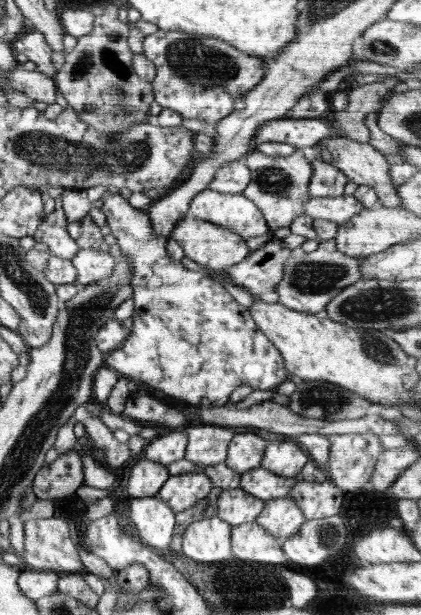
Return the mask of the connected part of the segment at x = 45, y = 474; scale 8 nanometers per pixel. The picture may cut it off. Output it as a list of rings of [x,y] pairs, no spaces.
[[[78,449],[70,450],[42,466],[32,483],[36,497],[55,501],[73,495],[78,487],[84,485],[84,467],[80,456]]]

